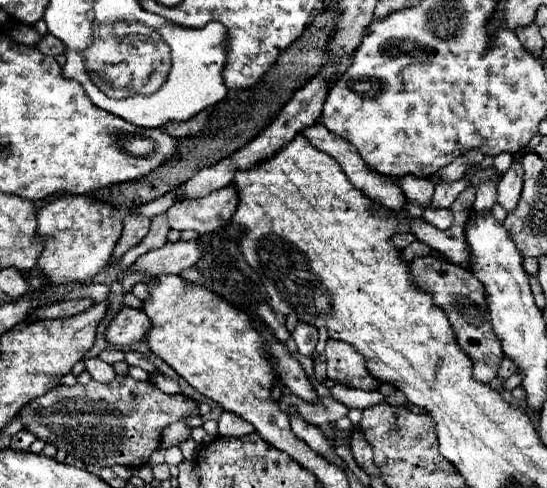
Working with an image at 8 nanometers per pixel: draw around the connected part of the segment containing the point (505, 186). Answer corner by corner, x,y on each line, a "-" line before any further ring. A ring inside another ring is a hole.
530,149
518,153
518,157
514,157
510,169
504,173
504,177
498,183
498,203
510,213
512,209
516,209
518,199
520,199
520,191
522,191
522,157
528,153

